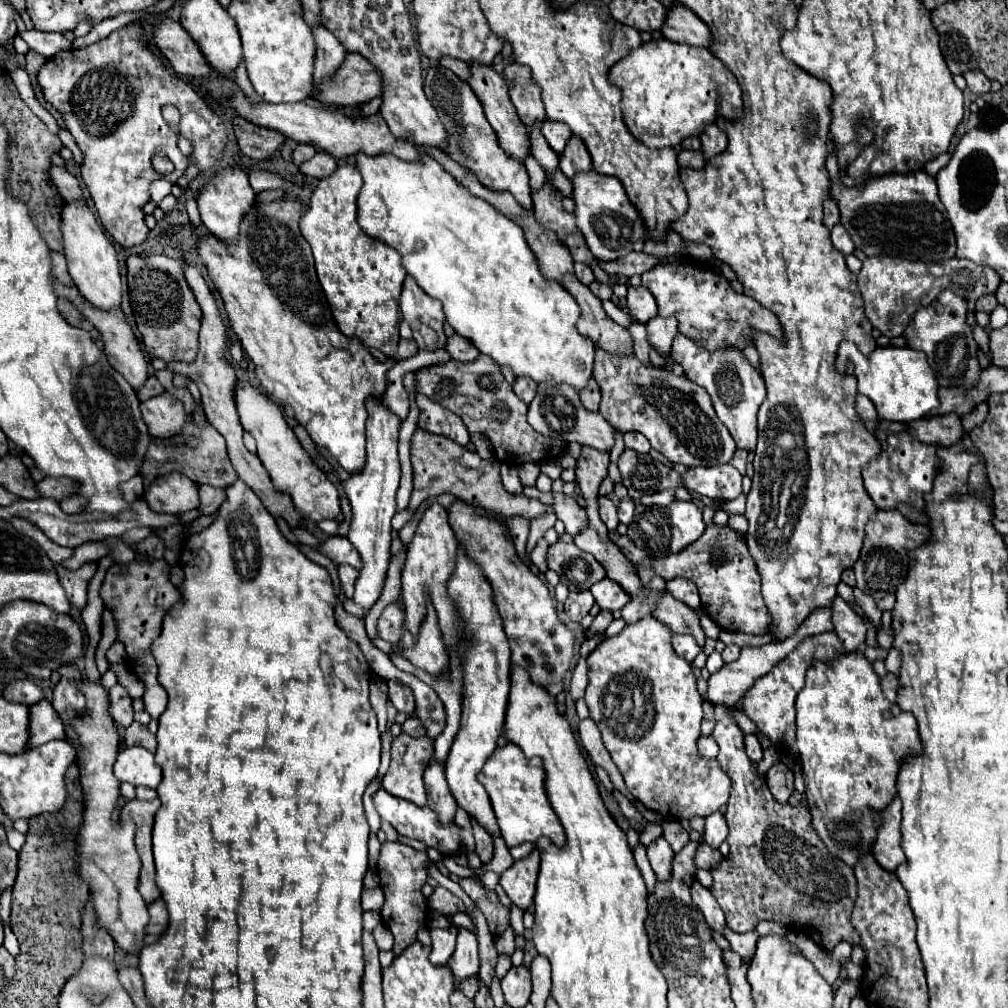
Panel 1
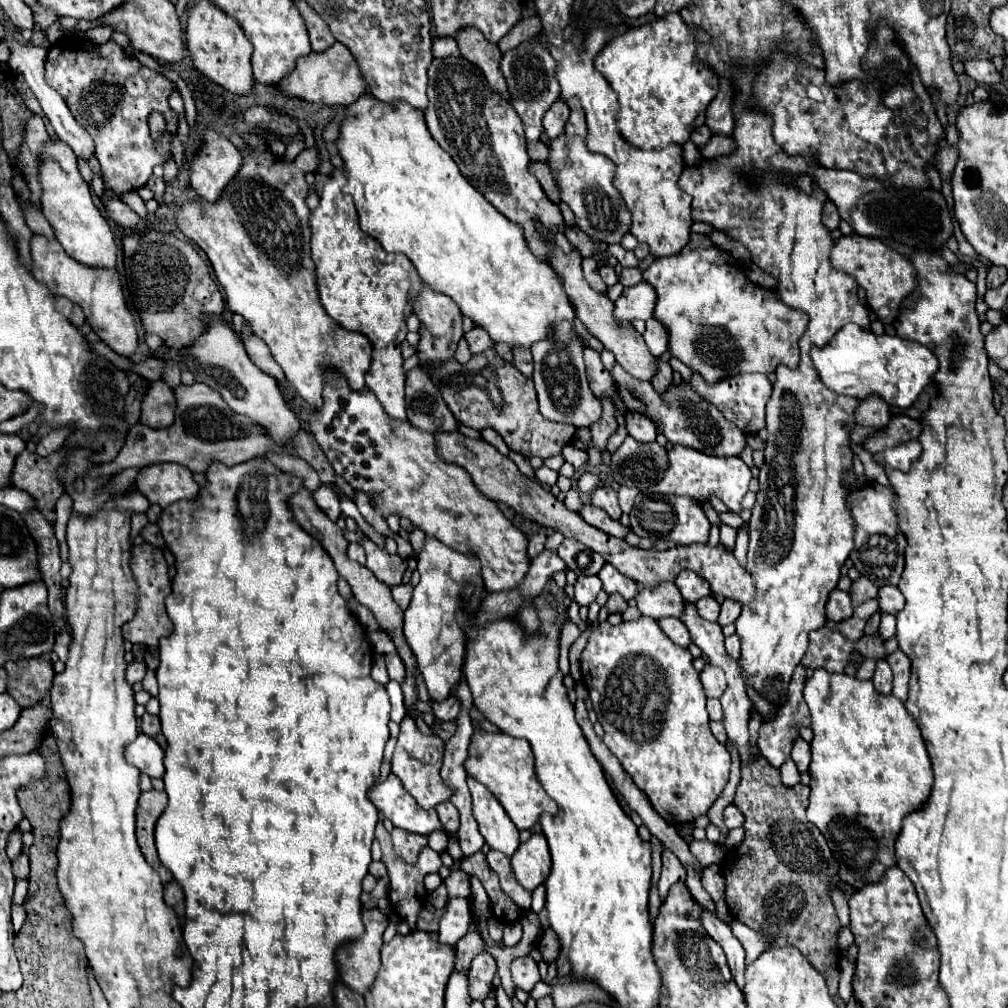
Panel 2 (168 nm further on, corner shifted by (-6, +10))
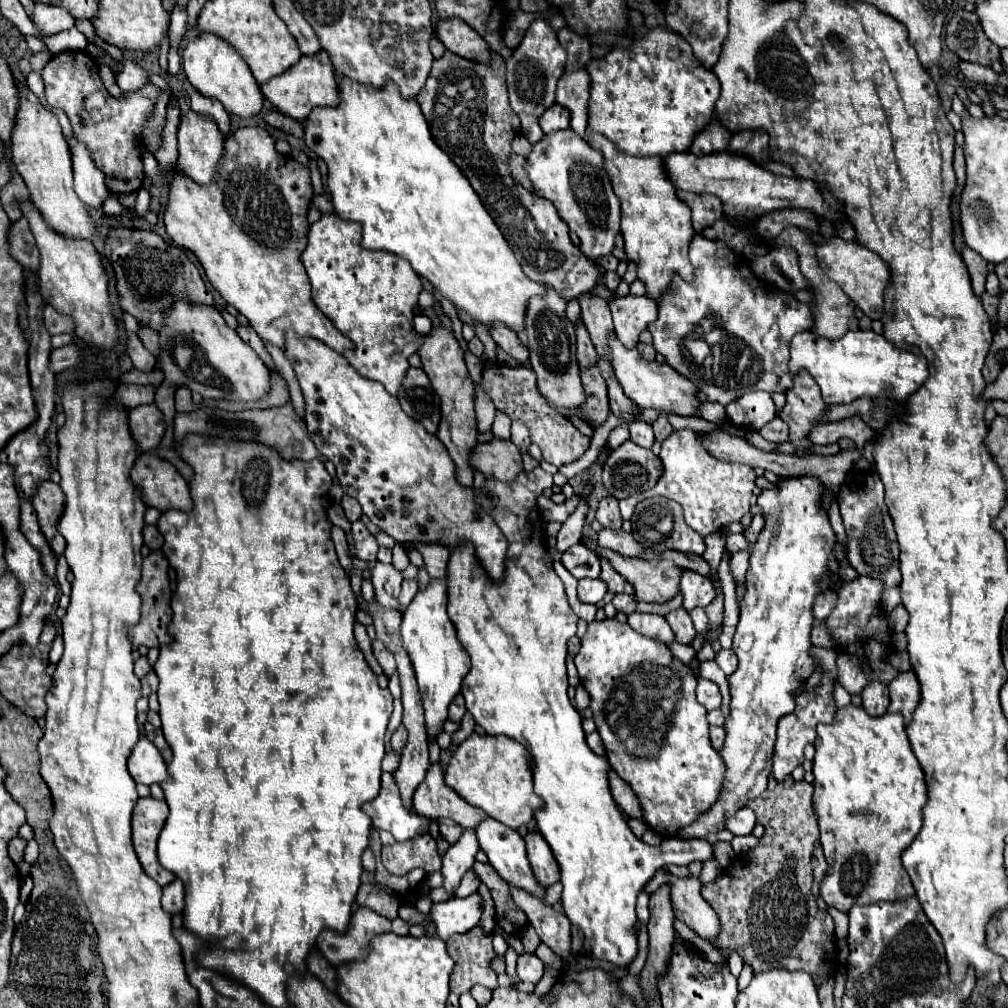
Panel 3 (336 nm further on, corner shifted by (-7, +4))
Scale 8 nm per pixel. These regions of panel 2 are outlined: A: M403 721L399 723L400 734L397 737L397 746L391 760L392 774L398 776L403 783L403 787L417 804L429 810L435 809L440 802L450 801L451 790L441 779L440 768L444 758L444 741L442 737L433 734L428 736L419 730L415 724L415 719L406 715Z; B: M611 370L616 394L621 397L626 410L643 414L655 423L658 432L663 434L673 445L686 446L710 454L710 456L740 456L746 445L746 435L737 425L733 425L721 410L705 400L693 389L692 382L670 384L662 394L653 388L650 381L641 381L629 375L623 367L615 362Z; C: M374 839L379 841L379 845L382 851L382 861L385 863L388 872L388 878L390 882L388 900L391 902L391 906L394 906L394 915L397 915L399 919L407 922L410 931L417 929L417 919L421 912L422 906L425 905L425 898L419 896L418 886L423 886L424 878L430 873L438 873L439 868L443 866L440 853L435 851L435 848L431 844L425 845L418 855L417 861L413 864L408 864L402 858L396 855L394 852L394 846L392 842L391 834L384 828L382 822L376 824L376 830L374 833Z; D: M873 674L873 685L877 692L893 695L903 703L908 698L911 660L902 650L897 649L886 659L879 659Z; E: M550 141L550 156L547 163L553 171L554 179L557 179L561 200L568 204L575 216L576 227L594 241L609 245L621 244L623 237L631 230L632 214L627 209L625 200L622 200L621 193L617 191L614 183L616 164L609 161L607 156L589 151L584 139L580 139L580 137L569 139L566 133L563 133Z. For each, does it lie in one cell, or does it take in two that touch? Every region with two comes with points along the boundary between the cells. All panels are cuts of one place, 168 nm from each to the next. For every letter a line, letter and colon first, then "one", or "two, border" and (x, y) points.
A: one
B: one
C: one
D: two, border (886, 659), (893, 676), (892, 694)
E: one

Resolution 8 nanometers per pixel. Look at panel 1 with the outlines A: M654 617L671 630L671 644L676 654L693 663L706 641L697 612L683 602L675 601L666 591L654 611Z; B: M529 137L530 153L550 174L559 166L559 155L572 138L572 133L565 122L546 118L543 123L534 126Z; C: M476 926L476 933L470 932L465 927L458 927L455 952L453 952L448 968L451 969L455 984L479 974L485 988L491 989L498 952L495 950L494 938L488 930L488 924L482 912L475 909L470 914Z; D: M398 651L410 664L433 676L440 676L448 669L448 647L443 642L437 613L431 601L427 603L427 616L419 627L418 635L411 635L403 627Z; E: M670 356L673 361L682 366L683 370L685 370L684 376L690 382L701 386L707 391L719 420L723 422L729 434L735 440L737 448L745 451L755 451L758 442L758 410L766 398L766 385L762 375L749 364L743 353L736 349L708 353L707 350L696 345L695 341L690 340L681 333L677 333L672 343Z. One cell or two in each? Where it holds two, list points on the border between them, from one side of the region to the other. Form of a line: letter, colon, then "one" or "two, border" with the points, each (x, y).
A: two, border (672, 634), (687, 633), (701, 648)
B: two, border (541, 123), (540, 133), (546, 143), (559, 154)
C: two, border (476, 933), (479, 959), (478, 972)
D: one
E: one

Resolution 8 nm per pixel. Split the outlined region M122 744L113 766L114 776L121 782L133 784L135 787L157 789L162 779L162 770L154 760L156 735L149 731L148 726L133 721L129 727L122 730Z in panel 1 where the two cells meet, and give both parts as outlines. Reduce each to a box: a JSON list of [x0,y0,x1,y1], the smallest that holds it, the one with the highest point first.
[[122,721,156,753],[113,746,162,789]]

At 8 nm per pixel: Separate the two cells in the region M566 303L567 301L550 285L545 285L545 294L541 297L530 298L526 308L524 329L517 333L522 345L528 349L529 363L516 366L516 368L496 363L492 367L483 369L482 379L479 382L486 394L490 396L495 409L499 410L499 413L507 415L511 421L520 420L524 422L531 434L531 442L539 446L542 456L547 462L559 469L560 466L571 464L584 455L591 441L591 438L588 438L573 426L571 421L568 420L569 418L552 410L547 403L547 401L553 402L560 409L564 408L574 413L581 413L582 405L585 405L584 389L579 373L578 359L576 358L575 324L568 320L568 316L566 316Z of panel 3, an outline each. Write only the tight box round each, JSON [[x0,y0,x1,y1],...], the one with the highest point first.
[[517,285,585,413],[479,363,591,469]]

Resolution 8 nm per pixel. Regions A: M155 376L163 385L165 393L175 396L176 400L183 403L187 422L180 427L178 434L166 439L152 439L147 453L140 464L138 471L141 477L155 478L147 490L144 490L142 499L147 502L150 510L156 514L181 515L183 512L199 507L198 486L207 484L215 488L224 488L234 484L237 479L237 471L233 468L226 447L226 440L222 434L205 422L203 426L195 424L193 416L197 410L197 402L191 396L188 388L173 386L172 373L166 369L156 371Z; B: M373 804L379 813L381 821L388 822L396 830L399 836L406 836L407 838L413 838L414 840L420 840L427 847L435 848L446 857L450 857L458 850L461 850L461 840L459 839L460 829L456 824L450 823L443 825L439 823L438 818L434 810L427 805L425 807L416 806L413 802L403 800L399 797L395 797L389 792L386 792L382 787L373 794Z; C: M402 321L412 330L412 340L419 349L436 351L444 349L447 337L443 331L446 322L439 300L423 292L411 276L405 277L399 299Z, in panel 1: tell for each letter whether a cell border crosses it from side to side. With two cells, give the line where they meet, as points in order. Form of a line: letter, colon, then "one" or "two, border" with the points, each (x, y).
A: two, border (155, 478), (163, 473), (177, 470), (198, 485)
B: one
C: one

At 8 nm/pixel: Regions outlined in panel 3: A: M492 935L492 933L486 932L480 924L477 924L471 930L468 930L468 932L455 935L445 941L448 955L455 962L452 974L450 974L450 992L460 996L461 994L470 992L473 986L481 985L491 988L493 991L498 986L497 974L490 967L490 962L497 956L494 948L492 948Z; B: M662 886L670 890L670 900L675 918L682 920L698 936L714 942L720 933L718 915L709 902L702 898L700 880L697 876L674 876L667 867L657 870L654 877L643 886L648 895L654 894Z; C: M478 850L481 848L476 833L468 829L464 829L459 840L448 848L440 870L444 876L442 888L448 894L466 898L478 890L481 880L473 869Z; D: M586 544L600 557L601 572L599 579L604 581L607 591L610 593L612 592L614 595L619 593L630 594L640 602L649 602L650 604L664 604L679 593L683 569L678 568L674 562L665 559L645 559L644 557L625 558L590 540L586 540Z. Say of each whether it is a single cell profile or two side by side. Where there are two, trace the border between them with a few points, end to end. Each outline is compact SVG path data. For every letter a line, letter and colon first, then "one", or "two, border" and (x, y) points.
A: one
B: one
C: two, border (472, 869), (468, 869), (463, 874), (455, 888), (454, 895)
D: two, border (599, 555), (602, 555), (632, 586), (633, 595)

